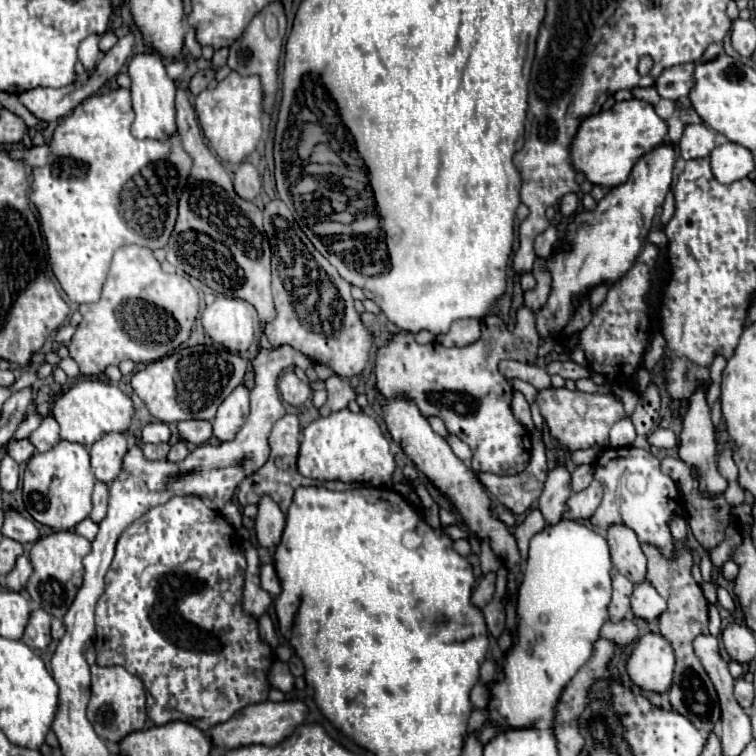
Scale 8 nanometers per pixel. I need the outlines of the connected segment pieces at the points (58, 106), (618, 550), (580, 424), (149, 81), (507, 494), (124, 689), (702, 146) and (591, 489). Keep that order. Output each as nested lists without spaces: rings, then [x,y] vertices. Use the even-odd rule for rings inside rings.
[[[92,78],[76,80],[64,88],[32,88],[18,94],[18,100],[44,122],[54,122],[74,110],[84,98],[94,94],[96,86]]]
[[[614,524],[608,528],[608,544],[610,544],[610,554],[614,568],[624,574],[628,580],[634,584],[640,584],[646,580],[646,556],[640,548],[640,542],[634,534],[624,524]]]
[[[550,388],[538,392],[538,406],[546,420],[550,434],[560,440],[568,450],[584,450],[594,444],[608,446],[608,434],[614,422],[624,418],[624,406],[618,398],[602,396],[602,394],[586,394],[586,392],[570,392],[568,388]]]
[[[138,54],[132,58],[128,66],[128,74],[132,80],[132,106],[136,112],[136,120],[132,124],[132,134],[140,140],[156,138],[160,142],[168,140],[176,134],[176,108],[174,108],[174,94],[176,86],[174,80],[166,76],[164,62],[158,54]]]
[[[542,430],[532,432],[532,458],[526,470],[514,476],[494,476],[494,474],[478,474],[480,482],[496,496],[508,510],[514,514],[524,514],[532,508],[532,504],[540,498],[546,474],[548,474],[548,458],[546,446],[542,440]]]
[[[122,666],[110,668],[92,668],[92,696],[88,702],[88,720],[94,726],[96,734],[110,742],[120,742],[126,734],[142,730],[146,722],[146,694],[142,682],[126,672]]]
[[[688,124],[684,128],[684,134],[678,142],[678,152],[684,160],[694,160],[694,158],[706,158],[714,150],[714,130],[708,128],[706,124]]]
[[[592,480],[590,486],[582,492],[574,492],[568,498],[568,510],[564,514],[564,518],[568,520],[588,520],[594,510],[600,506],[602,502],[602,484],[598,480]]]

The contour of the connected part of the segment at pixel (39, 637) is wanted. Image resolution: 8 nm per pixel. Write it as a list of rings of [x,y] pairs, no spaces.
[[[34,610],[30,614],[30,620],[28,620],[28,626],[26,626],[26,632],[22,636],[22,642],[30,648],[36,648],[36,650],[44,650],[52,638],[50,638],[50,622],[52,622],[52,616],[44,610]]]

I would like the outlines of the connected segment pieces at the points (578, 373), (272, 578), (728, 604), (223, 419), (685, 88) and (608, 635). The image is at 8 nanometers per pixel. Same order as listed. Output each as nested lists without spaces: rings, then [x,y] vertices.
[[[562,360],[562,362],[550,362],[548,364],[548,374],[560,374],[562,378],[568,378],[568,380],[580,380],[580,378],[588,378],[590,372],[586,366],[580,366],[572,360]]]
[[[266,564],[266,566],[262,566],[262,572],[260,572],[260,580],[262,580],[262,586],[264,586],[264,590],[272,596],[272,598],[276,598],[278,594],[280,594],[280,580],[278,580],[278,576],[276,576],[276,570],[274,570],[274,566],[272,564]]]
[[[718,586],[716,588],[716,598],[718,598],[718,604],[722,606],[722,608],[726,608],[726,610],[734,610],[734,600],[732,600],[732,596],[730,596],[730,592],[726,590],[726,588],[722,588],[722,586]]]
[[[238,386],[224,402],[220,404],[216,418],[212,420],[214,436],[218,440],[232,440],[236,432],[244,426],[248,416],[248,390],[244,386]]]
[[[696,62],[692,64],[680,64],[680,66],[672,66],[662,70],[662,74],[656,78],[656,90],[662,98],[668,100],[678,100],[688,96],[690,88],[694,86],[692,82],[692,70],[694,70]]]
[[[622,620],[622,622],[606,622],[604,626],[602,626],[602,630],[600,630],[600,636],[602,638],[606,638],[606,640],[610,640],[610,642],[614,642],[614,644],[618,644],[618,646],[628,646],[630,642],[634,642],[636,640],[636,636],[638,636],[638,626],[632,622],[632,620]]]

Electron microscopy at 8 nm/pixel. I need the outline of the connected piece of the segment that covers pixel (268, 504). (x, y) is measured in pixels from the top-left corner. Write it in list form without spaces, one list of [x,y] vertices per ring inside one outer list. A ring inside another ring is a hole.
[[[264,496],[258,504],[258,516],[256,516],[256,536],[258,544],[264,548],[272,548],[280,542],[282,530],[284,530],[284,514],[278,508],[278,504]]]

